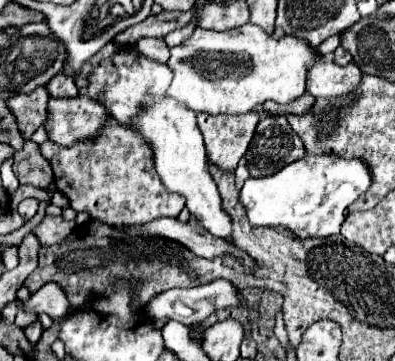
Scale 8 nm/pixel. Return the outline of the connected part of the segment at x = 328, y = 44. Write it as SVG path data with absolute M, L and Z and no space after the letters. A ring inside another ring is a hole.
M341 33L335 34L334 36L331 36L326 41L321 43L319 46L315 47L317 54L322 57L322 60L324 62L333 62L333 53L334 50L336 50L336 48L340 46L341 36Z

